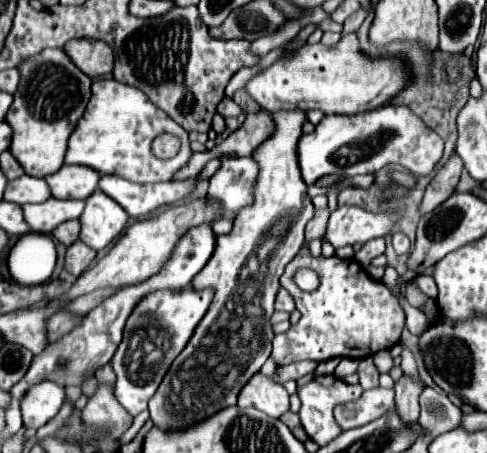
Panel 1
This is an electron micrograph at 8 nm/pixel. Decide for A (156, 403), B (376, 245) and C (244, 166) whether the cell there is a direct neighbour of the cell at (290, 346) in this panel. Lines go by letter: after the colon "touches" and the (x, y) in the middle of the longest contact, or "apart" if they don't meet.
A: touches (286, 265)
B: touches (358, 263)
C: apart

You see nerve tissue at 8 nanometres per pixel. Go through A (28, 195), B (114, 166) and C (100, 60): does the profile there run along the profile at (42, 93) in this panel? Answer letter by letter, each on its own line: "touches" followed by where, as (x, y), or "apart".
A: touches (34, 176)
B: touches (78, 121)
C: touches (76, 65)

